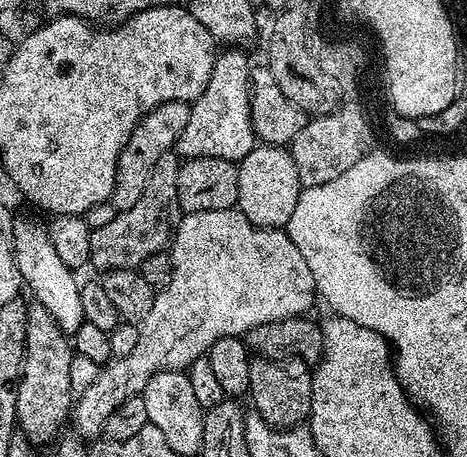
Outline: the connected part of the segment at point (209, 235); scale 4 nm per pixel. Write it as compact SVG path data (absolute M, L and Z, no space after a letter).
M236 209L232 211L190 211L184 218L185 220L182 223L180 220L176 224L171 236L171 258L173 261L171 281L167 281L167 285L162 291L154 294L151 313L147 313L147 317L143 317L143 321L139 324L139 342L135 345L134 351L127 353L127 357L110 358L109 362L100 368L98 376L91 386L84 390L82 395L76 396L71 412L71 427L73 423L72 430L86 441L100 440L105 434L107 417L111 417L111 413L119 405L123 405L123 401L141 394L147 385L147 381L151 381L151 377L155 377L155 373L160 371L185 371L196 359L206 358L211 345L215 345L215 341L219 341L228 335L244 336L251 329L255 329L259 325L280 323L283 319L296 319L304 316L312 309L313 299L316 300L318 298L315 277L311 277L311 268L307 266L307 261L303 261L303 253L299 253L299 249L295 249L295 241L291 241L288 230L271 227L254 227L253 224L247 221L247 217Z

